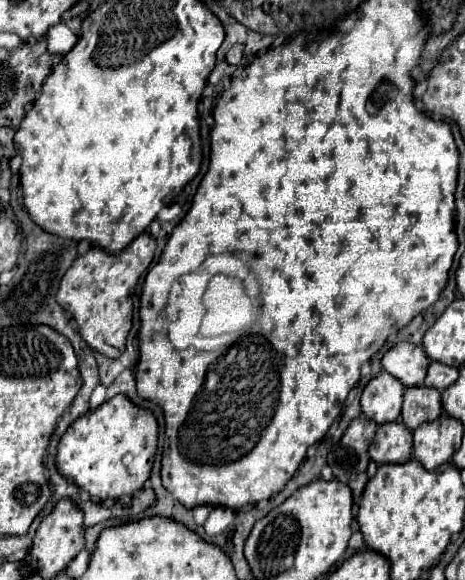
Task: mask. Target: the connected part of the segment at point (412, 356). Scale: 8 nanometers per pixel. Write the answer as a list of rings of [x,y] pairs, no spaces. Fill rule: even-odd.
[[[398,343],[394,345],[384,357],[382,357],[382,369],[388,371],[390,375],[394,375],[404,387],[418,387],[424,383],[424,377],[426,377],[426,369],[430,365],[430,359],[424,355],[424,349],[418,347],[418,345],[412,345],[412,343]]]

